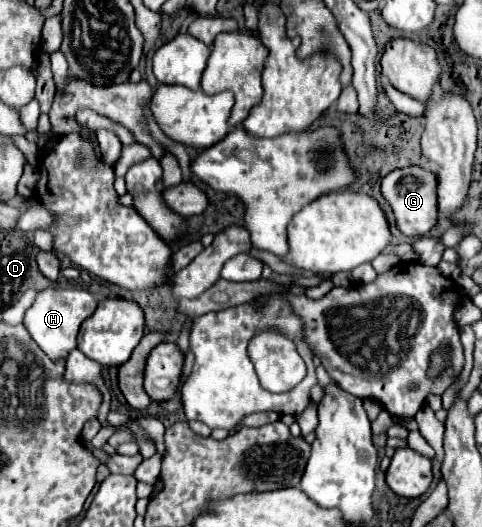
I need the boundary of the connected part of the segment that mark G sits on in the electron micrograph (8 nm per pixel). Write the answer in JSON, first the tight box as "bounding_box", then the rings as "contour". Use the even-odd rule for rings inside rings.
{"bounding_box":[382,166,438,238],"contour":[[[408,166],[394,170],[382,178],[382,196],[390,204],[396,216],[396,228],[408,238],[420,238],[428,234],[438,220],[438,202],[436,202],[436,176],[420,166]]]}

